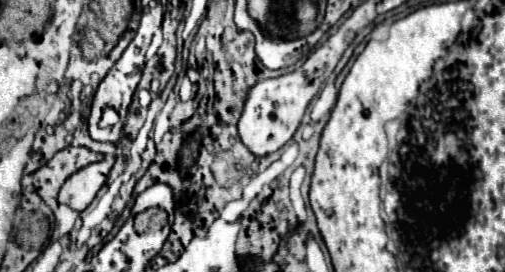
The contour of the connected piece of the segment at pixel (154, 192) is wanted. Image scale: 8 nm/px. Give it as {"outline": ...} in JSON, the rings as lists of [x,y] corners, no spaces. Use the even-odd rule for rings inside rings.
{"outline":[[[155,183],[149,189],[145,189],[139,197],[135,199],[131,212],[133,215],[149,209],[149,207],[161,207],[169,213],[175,209],[175,195],[173,189],[167,187],[165,183]]]}

